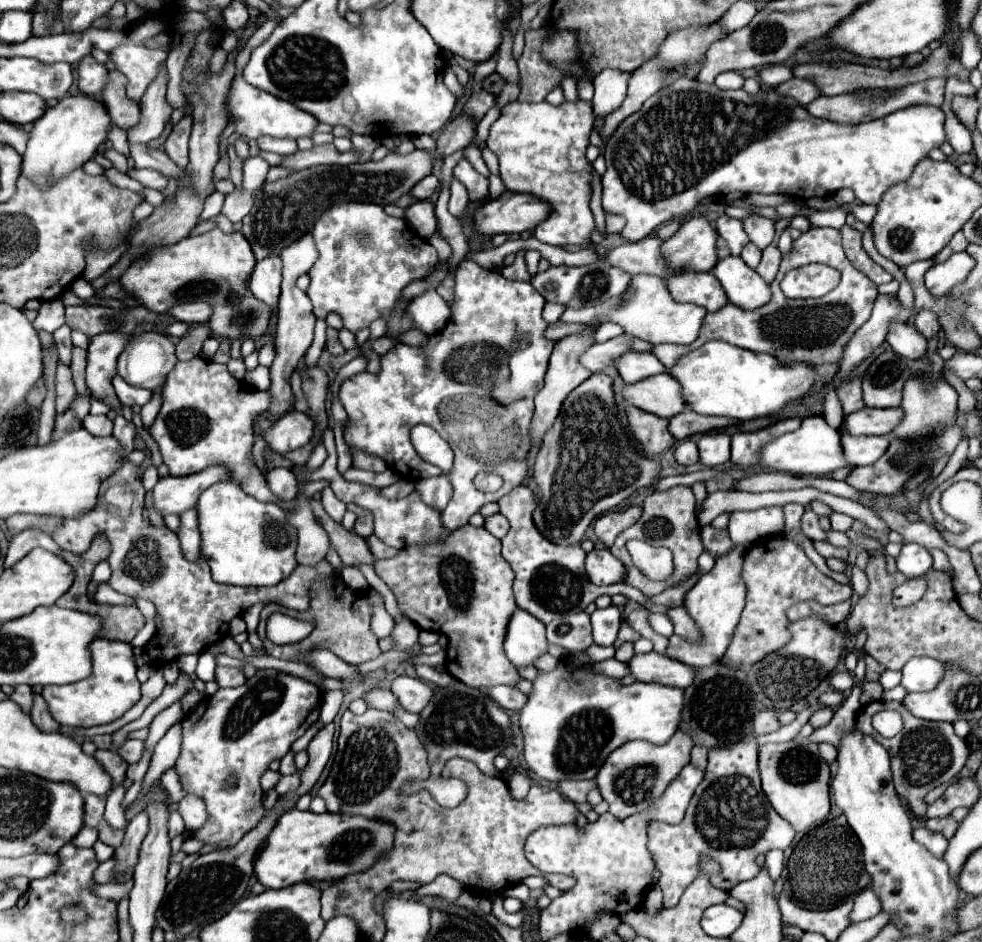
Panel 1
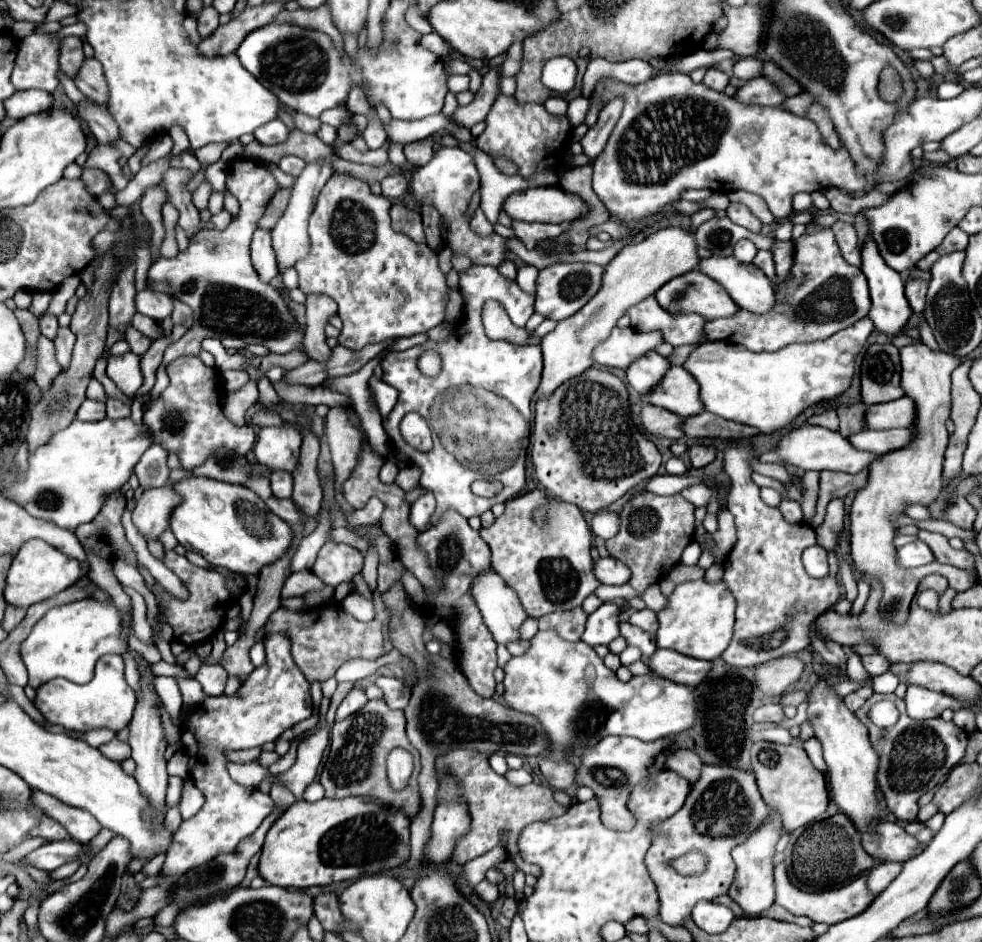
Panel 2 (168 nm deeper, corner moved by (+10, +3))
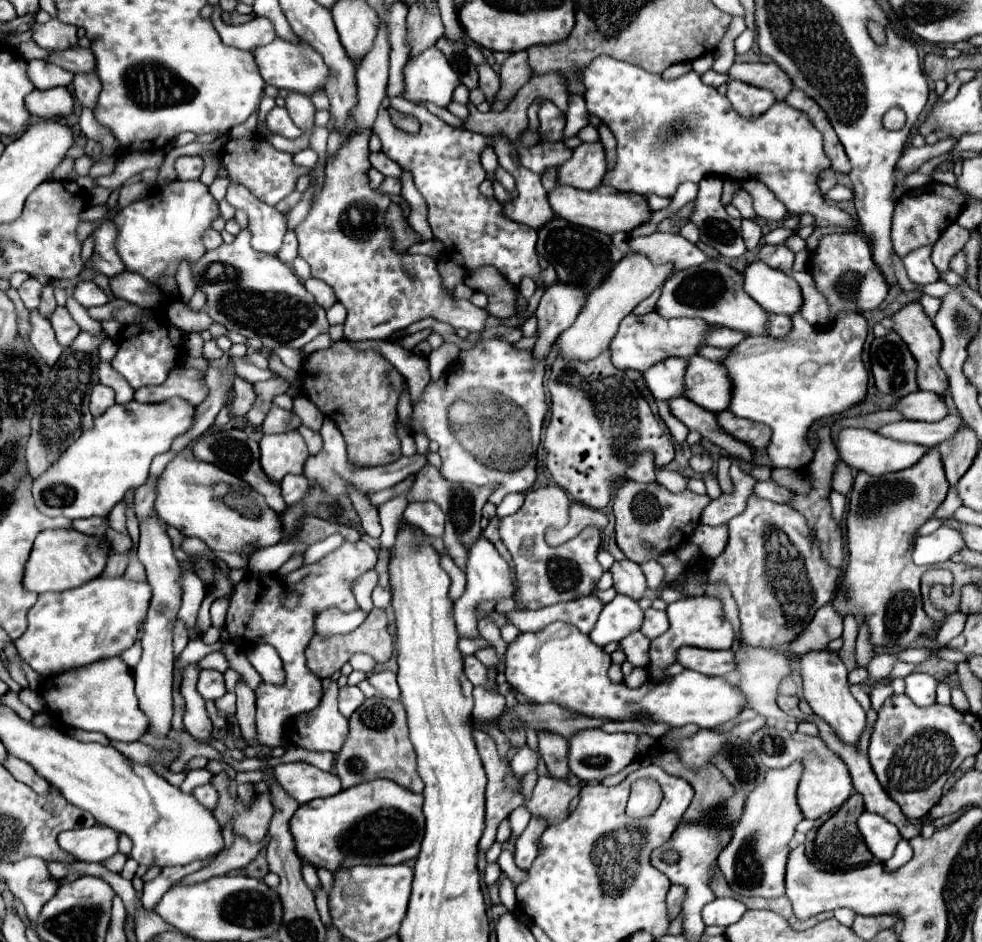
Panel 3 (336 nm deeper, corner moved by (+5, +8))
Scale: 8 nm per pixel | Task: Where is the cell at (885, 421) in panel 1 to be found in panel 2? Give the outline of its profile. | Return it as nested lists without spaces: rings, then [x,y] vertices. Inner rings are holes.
[[[900,397],[896,401],[870,405],[864,423],[866,423],[866,429],[912,427],[912,423],[914,423],[914,401],[910,401],[910,397]]]

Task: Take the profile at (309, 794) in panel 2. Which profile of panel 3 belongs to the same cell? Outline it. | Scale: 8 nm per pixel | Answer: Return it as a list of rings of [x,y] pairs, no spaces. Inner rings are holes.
[[[305,762],[279,764],[273,768],[275,778],[281,786],[299,802],[305,804],[313,798],[327,798],[337,794],[339,778],[331,772],[323,772],[319,768]]]

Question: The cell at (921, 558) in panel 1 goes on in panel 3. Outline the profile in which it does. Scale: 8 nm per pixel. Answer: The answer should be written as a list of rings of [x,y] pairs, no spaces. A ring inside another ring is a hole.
[[[941,526],[929,536],[915,538],[913,544],[913,560],[915,564],[937,564],[939,560],[949,560],[959,548],[963,548],[965,542],[959,532]]]

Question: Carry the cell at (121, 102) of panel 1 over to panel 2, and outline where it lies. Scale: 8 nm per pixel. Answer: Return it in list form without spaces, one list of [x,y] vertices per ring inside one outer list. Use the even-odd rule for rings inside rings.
[[[86,59],[84,65],[80,67],[80,73],[76,73],[74,79],[76,87],[92,101],[106,105],[106,97],[108,97],[108,85],[102,73],[102,65],[96,59]]]

